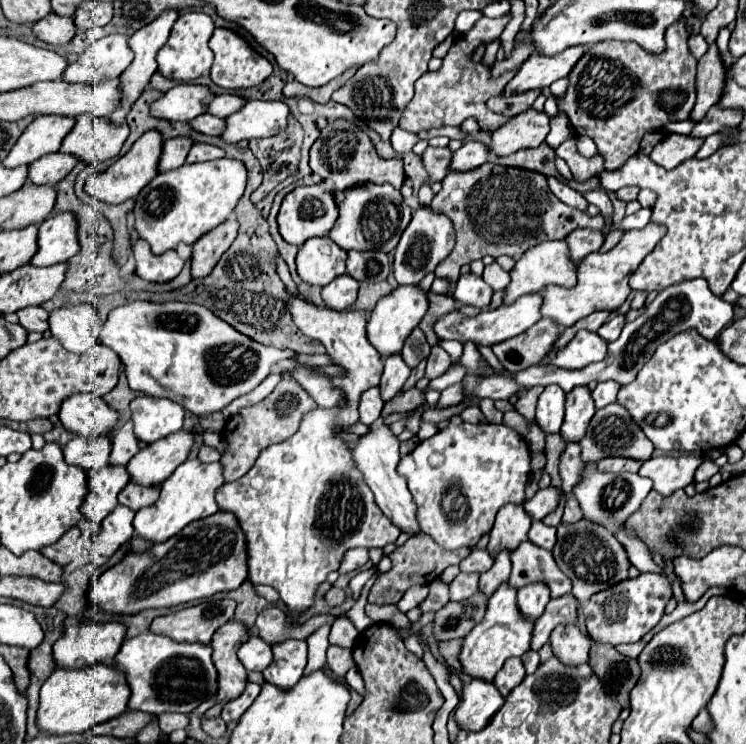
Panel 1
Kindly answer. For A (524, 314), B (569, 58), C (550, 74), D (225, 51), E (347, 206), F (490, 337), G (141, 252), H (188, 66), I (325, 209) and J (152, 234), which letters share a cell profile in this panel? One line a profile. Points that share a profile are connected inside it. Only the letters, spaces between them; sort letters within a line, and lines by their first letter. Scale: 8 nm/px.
A F
B C
D
E
G
H
I
J

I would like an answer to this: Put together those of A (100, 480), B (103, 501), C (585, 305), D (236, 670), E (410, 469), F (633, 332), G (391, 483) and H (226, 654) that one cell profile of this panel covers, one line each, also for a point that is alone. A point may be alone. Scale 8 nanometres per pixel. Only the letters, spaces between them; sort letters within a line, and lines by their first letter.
A B
C
D H
E
F
G

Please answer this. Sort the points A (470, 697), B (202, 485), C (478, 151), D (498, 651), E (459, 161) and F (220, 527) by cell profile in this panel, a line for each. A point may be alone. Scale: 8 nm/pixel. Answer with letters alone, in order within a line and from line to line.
A
B
C E
D
F

